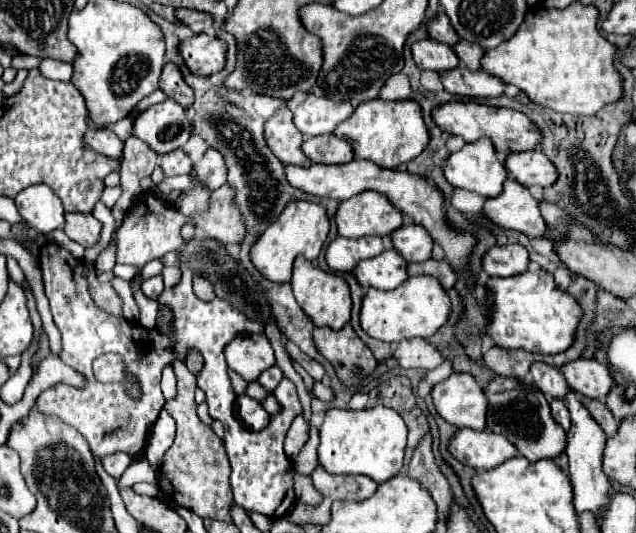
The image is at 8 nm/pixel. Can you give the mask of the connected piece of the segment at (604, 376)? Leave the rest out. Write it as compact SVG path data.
M578 358L574 362L564 364L560 372L572 390L600 402L606 398L608 390L614 386L610 368L606 364L600 364L598 360Z

